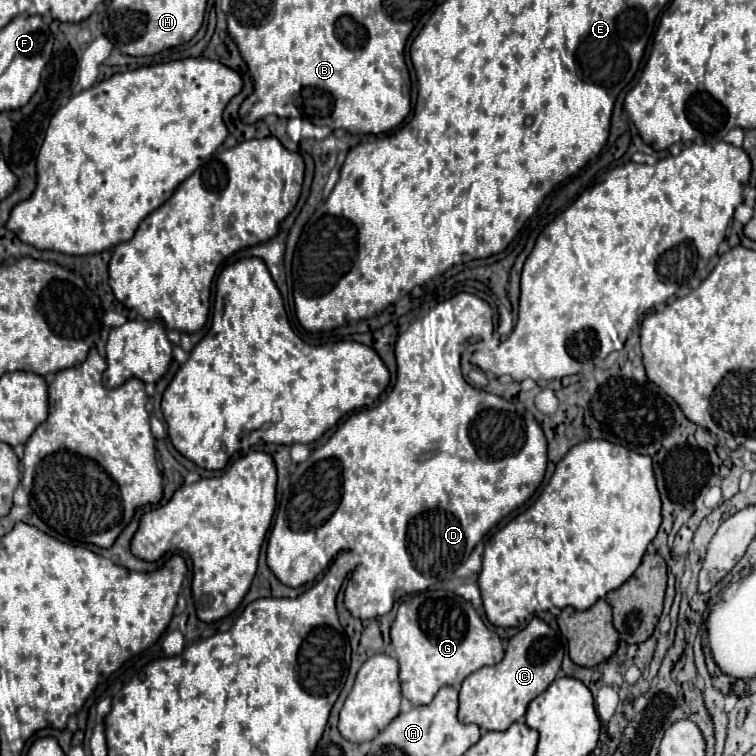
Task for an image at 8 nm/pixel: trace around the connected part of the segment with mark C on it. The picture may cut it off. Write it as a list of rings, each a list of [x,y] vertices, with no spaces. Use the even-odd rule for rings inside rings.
[[[533,617],[531,623],[509,639],[505,657],[489,667],[473,671],[459,689],[459,721],[475,723],[485,731],[505,731],[511,723],[523,719],[531,699],[541,695],[561,669],[563,641],[543,619]]]

